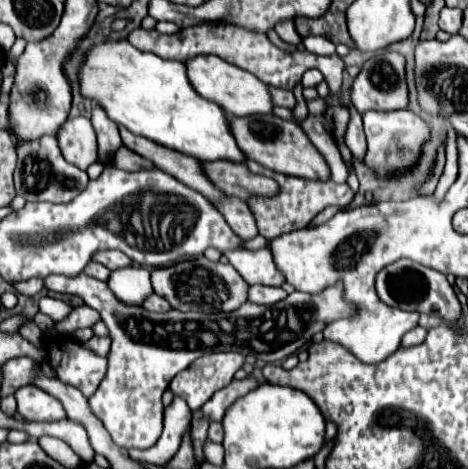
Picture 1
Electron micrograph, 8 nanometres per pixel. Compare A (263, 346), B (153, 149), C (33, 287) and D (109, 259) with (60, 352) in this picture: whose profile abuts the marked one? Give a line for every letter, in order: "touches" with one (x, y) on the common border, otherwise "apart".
A: touches (101, 379)
B: apart
C: apart
D: apart

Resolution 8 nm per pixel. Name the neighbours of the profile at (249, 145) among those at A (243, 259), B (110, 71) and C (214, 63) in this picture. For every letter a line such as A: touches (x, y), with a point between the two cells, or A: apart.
A: apart
B: touches (236, 140)
C: touches (251, 115)

